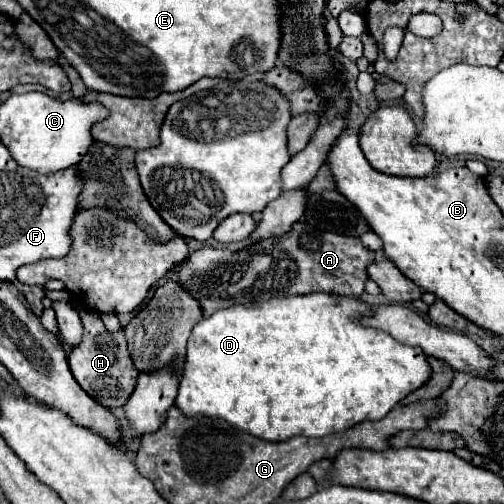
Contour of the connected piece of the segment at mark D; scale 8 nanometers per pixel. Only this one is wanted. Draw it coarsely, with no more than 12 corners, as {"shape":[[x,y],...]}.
{"shape":[[330,293],[196,323],[184,415],[264,441],[382,419],[430,365]]}

